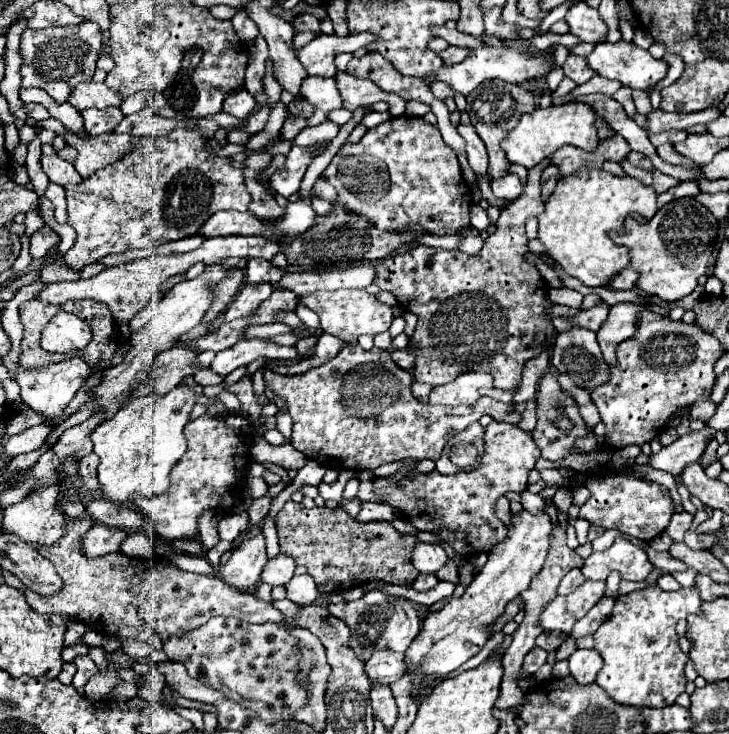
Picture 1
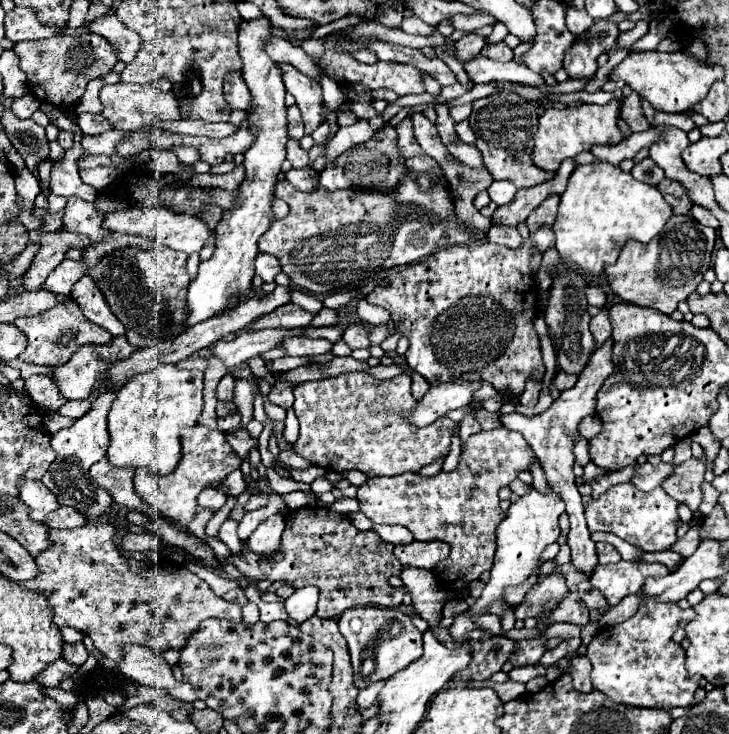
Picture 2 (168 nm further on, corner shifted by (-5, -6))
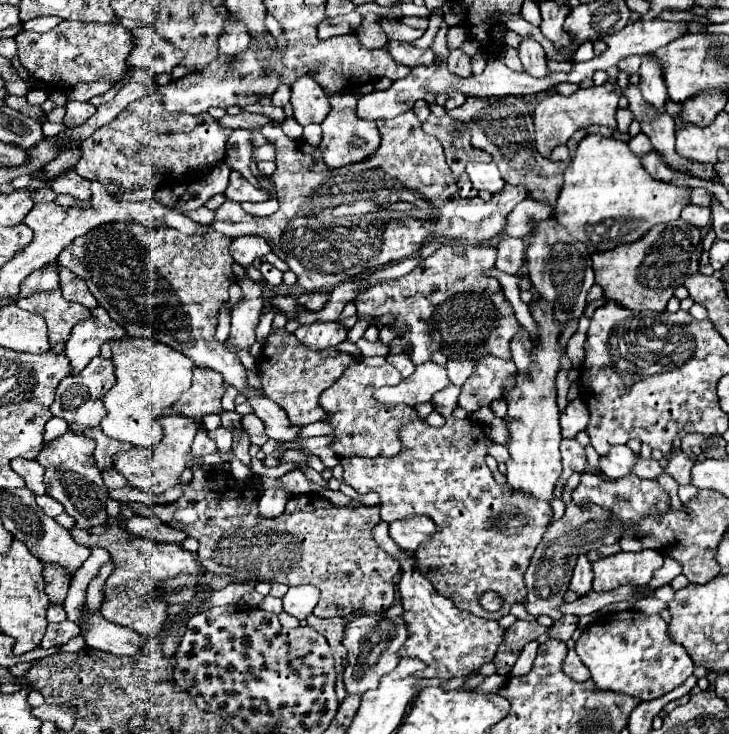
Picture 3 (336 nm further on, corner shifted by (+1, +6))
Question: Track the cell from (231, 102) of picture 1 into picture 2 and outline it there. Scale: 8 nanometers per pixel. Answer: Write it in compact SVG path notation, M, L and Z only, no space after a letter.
M231 72L231 76L227 76L223 86L225 86L225 100L231 106L231 110L249 110L251 94L245 80L241 78L241 72Z

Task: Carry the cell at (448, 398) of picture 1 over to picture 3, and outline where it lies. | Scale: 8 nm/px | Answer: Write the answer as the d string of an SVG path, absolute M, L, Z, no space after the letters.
M435 362L421 364L421 368L415 368L415 372L401 380L397 386L385 386L375 392L377 400L381 404L405 404L405 406L417 406L423 402L431 402L433 394L447 388L451 384L447 370Z

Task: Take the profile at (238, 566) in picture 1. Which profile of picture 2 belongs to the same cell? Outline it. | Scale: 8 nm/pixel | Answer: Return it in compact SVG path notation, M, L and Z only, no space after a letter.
M269 516L263 524L257 526L257 530L249 536L247 546L257 552L259 556L271 556L281 544L281 534L285 528L285 518L283 516Z

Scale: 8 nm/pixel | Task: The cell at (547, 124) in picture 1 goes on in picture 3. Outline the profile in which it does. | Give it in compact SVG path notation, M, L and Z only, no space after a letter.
M603 84L603 86L591 86L591 88L581 88L577 92L573 92L571 96L561 96L557 92L549 92L535 108L533 112L533 120L535 120L535 146L537 152L545 158L551 156L551 150L559 144L565 144L573 132L587 128L587 126L607 126L611 130L615 130L617 122L615 122L615 110L617 110L617 102L619 102L621 90L617 84Z

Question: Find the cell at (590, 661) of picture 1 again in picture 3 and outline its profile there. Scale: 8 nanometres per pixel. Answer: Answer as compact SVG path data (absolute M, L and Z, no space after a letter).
M569 650L567 658L565 658L565 662L563 662L563 672L565 672L569 678L573 678L575 682L585 682L585 680L591 678L591 676L589 676L589 670L585 668L585 664L581 662L581 658L577 656L575 650Z

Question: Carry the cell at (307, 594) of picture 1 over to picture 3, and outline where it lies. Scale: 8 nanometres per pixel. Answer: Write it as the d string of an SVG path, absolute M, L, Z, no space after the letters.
M291 586L283 596L283 610L299 620L305 620L319 600L319 592L313 586Z

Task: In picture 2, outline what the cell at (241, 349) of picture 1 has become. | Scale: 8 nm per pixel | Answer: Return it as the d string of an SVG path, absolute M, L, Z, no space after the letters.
M287 338L281 344L289 356L317 356L317 354L327 354L333 348L333 342L325 338Z

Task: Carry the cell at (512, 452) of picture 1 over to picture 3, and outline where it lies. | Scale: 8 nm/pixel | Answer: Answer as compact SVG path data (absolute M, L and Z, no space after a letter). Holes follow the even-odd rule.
M449 416L441 428L431 428L425 420L417 420L417 424L411 424L401 432L401 440L405 440L405 452L399 452L393 458L341 458L345 484L353 486L359 494L367 494L371 490L377 492L381 496L381 520L385 522L407 516L429 516L435 522L437 532L429 544L415 552L421 574L431 580L439 594L453 600L457 608L481 618L499 620L509 612L511 604L525 600L527 588L523 584L523 574L537 544L541 542L541 536L545 534L545 524L551 520L551 504L517 496L517 492L509 492L509 486L495 484L491 470L485 464L491 440L477 420L455 420ZM489 590L497 592L503 600L503 606L497 612L489 612L479 604L479 598Z

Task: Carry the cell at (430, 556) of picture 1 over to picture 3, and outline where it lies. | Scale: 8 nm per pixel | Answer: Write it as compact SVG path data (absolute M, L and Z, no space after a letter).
M411 516L389 524L389 536L409 554L417 552L417 548L429 542L433 534L435 534L435 524L427 516Z

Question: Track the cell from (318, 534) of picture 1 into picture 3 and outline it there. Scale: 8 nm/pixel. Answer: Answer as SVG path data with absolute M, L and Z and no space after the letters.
M193 464L193 482L185 494L165 506L153 506L151 512L159 516L171 528L193 536L199 542L199 562L205 570L215 574L233 576L239 582L259 580L259 582L283 582L287 586L313 584L321 590L321 600L313 614L321 618L349 616L357 610L367 614L385 612L395 600L395 586L391 578L399 572L397 560L387 556L371 536L373 526L381 520L379 506L365 508L359 502L349 502L347 506L335 506L317 494L299 494L289 498L285 512L273 520L257 518L259 490L252 483L235 482L231 476L219 470L203 470L203 464Z

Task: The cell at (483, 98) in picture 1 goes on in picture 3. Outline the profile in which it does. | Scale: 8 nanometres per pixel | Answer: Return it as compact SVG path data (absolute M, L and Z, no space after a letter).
M467 98L465 104L449 112L449 116L465 122L465 126L471 130L471 144L493 156L493 162L507 184L523 184L529 188L529 196L537 196L537 200L549 200L549 204L557 200L561 172L567 168L567 164L547 160L537 152L533 144L533 116L525 98Z

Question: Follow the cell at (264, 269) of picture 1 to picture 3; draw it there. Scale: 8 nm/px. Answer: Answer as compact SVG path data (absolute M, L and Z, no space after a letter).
M257 236L235 238L229 250L231 250L231 256L235 258L235 262L241 264L245 270L255 266L259 260L263 260L271 252L265 238L257 238Z

